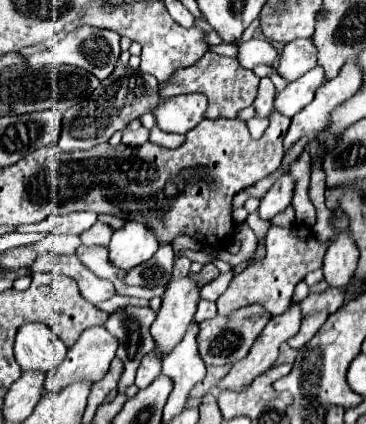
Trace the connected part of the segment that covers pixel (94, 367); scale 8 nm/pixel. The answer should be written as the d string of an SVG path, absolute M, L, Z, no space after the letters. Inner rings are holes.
M99 325L99 327L89 327L87 331L83 331L83 335L79 337L79 341L69 349L65 361L55 367L53 371L49 371L47 375L47 381L45 381L45 393L59 393L63 387L71 385L73 381L77 379L87 379L87 381L99 381L107 371L109 371L109 365L115 357L115 351L117 351L117 339L115 335L109 335L109 331Z

